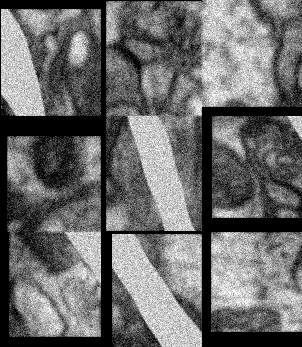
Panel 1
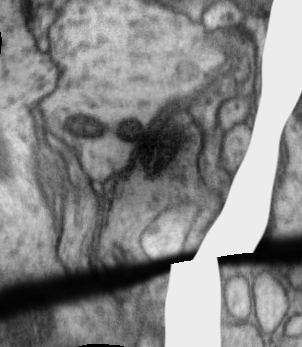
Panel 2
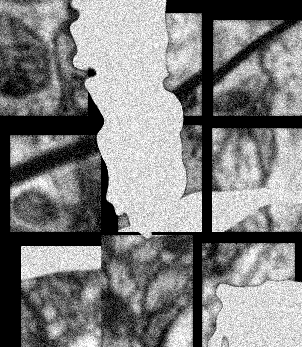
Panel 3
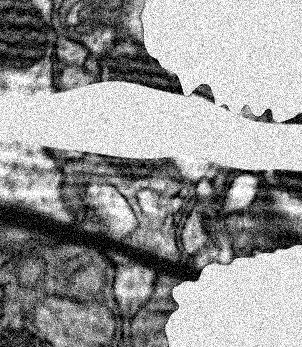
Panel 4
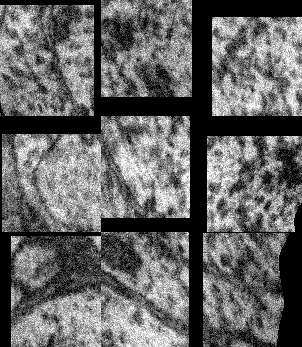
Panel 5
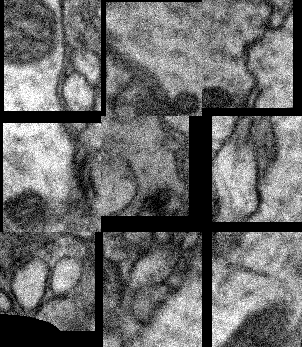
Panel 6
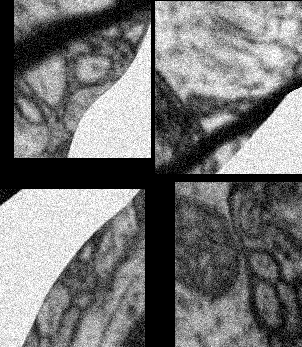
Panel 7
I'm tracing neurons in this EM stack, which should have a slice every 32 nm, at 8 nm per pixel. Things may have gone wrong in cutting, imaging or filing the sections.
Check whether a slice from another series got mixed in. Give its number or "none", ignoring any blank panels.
5

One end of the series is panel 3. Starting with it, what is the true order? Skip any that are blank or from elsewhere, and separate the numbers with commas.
3, 6, 2, 7, 1, 4

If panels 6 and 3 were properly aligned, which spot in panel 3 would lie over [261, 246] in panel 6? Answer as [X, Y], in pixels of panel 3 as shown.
[261, 269]

